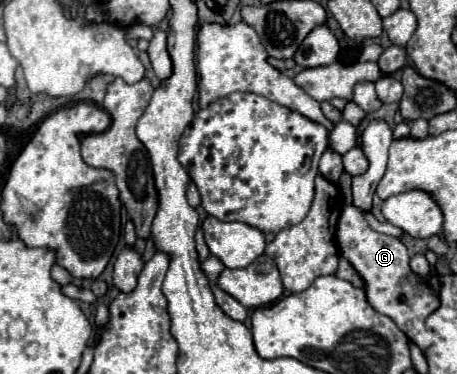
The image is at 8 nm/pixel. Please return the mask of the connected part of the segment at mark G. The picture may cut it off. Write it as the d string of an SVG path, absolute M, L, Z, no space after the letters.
M355 205L343 209L337 225L337 241L341 257L345 257L365 281L365 295L371 307L391 317L397 327L409 337L409 341L413 341L425 353L425 349L429 349L435 339L433 331L425 327L425 319L439 307L439 295L425 285L423 277L411 271L407 247L397 237L373 231L367 225L361 209Z

